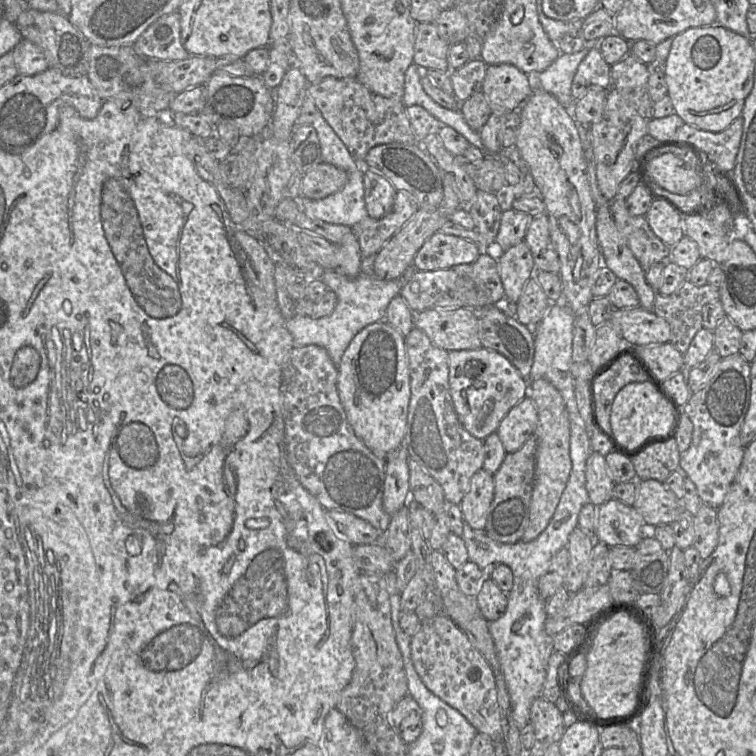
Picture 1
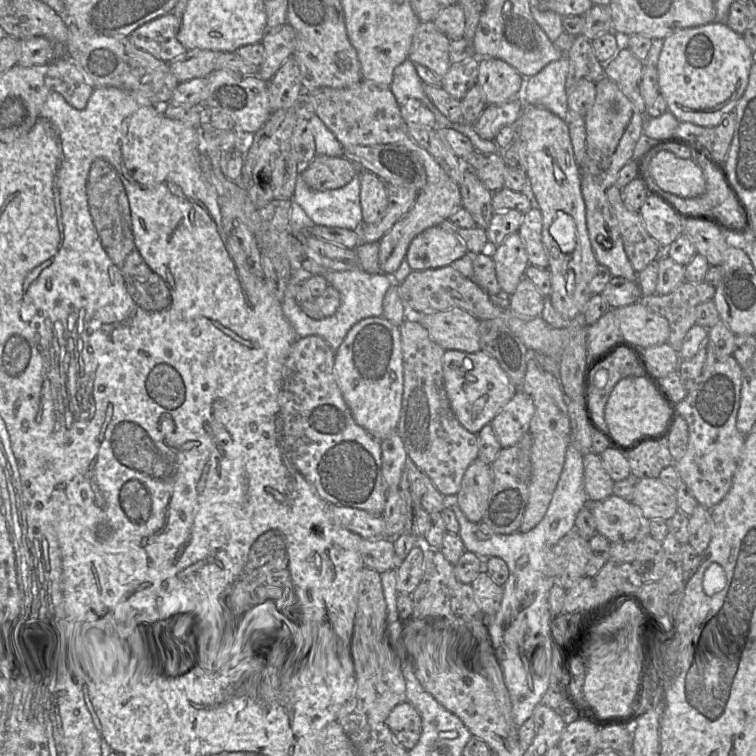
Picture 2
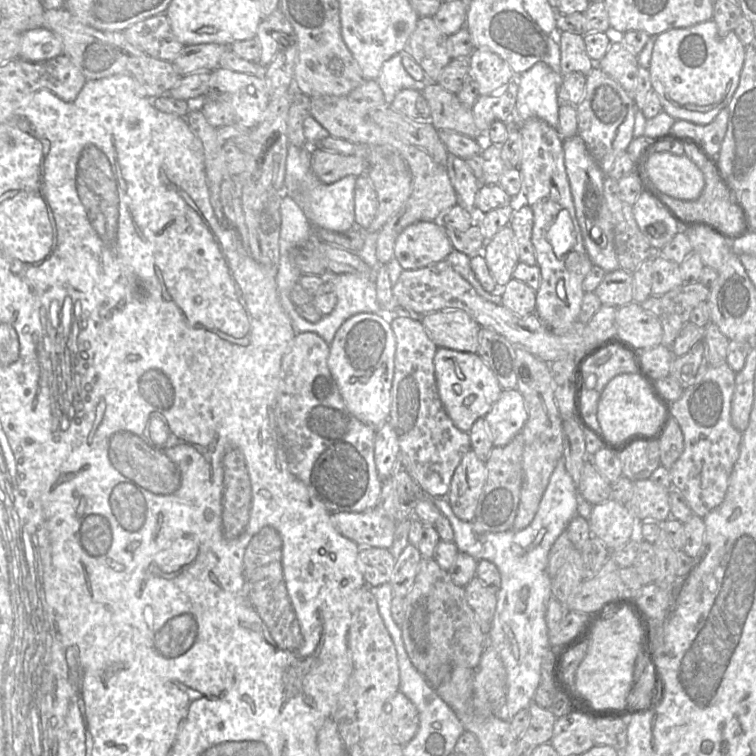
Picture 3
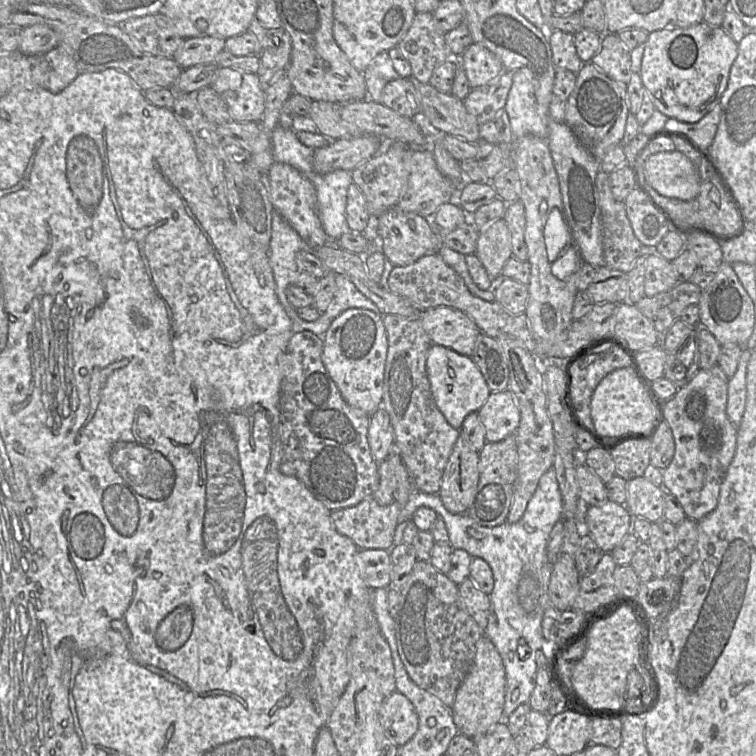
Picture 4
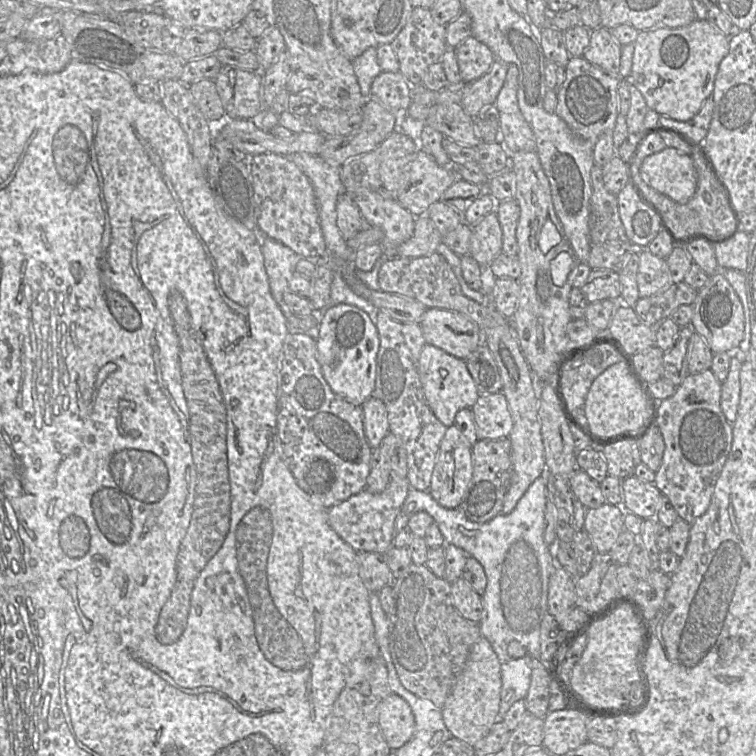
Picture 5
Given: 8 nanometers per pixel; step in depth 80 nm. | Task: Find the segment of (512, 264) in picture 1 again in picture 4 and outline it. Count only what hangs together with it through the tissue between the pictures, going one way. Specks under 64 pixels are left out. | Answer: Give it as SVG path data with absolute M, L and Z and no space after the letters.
M503 219L480 230L475 255L482 262L492 281L496 283L503 278L503 266L512 257L511 236Z

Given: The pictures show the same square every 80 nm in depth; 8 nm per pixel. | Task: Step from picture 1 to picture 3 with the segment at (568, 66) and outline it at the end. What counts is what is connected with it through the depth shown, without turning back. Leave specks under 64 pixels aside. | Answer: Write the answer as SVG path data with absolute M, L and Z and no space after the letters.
M538 62L518 77L518 93L513 124L521 125L529 118L540 118L558 128L561 101L558 89L562 75L543 62Z

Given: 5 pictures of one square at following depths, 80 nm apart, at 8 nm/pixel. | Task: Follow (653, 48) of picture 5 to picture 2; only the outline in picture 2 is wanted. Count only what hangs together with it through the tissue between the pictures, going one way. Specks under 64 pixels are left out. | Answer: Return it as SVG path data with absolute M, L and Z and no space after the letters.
M714 21L678 30L665 39L656 65L660 94L679 122L713 127L735 109L749 81L752 51L743 36Z

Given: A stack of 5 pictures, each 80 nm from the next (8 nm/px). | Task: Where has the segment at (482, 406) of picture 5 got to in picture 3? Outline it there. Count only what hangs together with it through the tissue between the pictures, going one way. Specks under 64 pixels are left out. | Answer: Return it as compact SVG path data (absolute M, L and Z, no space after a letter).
M516 388L503 390L491 410L484 416L494 446L507 445L521 432L527 418L522 394Z

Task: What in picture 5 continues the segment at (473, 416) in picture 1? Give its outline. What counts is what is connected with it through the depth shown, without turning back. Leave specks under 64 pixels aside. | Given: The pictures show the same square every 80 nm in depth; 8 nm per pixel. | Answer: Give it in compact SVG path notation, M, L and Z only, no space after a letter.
M426 343L421 350L418 360L418 373L428 406L446 427L454 425L457 412L464 408L471 408L480 396L467 369L466 361L456 358L431 344Z

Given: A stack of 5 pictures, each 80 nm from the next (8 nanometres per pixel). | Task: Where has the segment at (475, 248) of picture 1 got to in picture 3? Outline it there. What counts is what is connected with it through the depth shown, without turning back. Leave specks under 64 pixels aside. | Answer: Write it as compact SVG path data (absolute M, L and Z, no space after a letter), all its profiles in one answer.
M422 221L401 232L395 242L394 258L404 270L417 270L446 260L453 250L440 221Z

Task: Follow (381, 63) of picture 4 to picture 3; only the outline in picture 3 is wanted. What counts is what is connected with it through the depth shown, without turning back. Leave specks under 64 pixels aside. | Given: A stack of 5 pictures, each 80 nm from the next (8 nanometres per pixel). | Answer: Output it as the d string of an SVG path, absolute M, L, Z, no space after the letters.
M400 54L392 56L383 63L376 82L383 91L388 105L392 103L396 94L403 89L421 90L421 83L415 81L403 67Z

